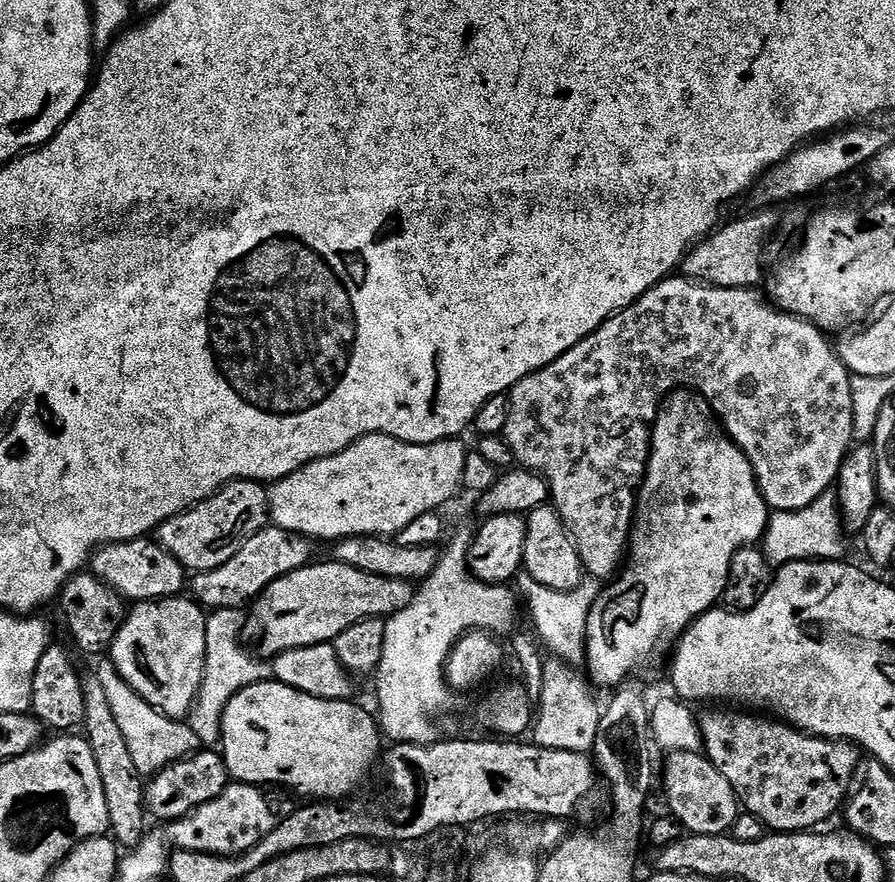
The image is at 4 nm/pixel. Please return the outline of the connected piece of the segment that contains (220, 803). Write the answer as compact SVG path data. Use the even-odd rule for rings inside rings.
M229 782L226 790L214 798L214 802L206 802L206 806L198 806L183 820L174 820L163 825L164 836L168 840L180 840L179 847L184 850L207 852L210 856L235 858L243 856L246 850L258 846L292 813L294 800L291 795L267 796L263 787L255 784Z

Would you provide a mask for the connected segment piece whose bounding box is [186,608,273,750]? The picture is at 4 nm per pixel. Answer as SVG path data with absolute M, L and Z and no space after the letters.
M221 608L213 611L206 622L206 670L202 678L200 695L192 713L186 717L186 722L198 734L201 745L212 750L220 744L222 734L222 718L226 714L226 706L234 694L246 690L246 686L261 684L273 679L272 665L257 658L246 647L242 639L242 629L245 617L235 608Z

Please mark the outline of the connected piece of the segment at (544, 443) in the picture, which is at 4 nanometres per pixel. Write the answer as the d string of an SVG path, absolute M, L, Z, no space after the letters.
M676 274L663 280L646 294L642 294L642 298L631 304L629 308L614 313L605 324L598 326L598 330L594 330L586 339L578 342L578 346L566 350L562 358L522 378L522 382L515 384L508 396L510 418L506 418L502 435L510 446L510 450L514 450L514 458L519 467L529 468L530 471L537 472L539 476L546 478L550 486L551 504L551 506L529 512L526 517L523 571L528 572L530 578L534 578L534 582L542 582L542 586L555 592L574 590L574 586L578 586L580 581L585 579L586 573L593 580L608 582L621 571L626 560L626 549L630 544L632 521L636 518L636 502L640 495L640 485L644 483L644 475L648 469L648 456L652 453L652 426L660 413L664 397L677 390L695 390L707 400L724 431L746 454L769 509L778 512L802 510L810 506L810 502L814 502L819 496L825 495L835 485L836 477L840 475L842 462L848 457L853 447L854 414L850 394L850 382L853 375L841 362L839 351L833 345L831 348L824 341L824 336L825 333L808 320L794 316L791 312L781 312L763 291L756 288L713 288L711 284L697 284L695 280Z

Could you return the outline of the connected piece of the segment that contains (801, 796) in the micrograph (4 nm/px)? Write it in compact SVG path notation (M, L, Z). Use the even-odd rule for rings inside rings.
M744 710L728 711L732 712L708 712L699 717L702 752L725 776L726 782L730 782L741 809L747 815L758 818L765 829L776 834L807 832L819 829L823 820L830 819L836 811L837 815L845 807L862 764L861 749L846 740L824 740L821 736L809 736L807 732L800 732L775 718L763 720L760 714L749 714Z

